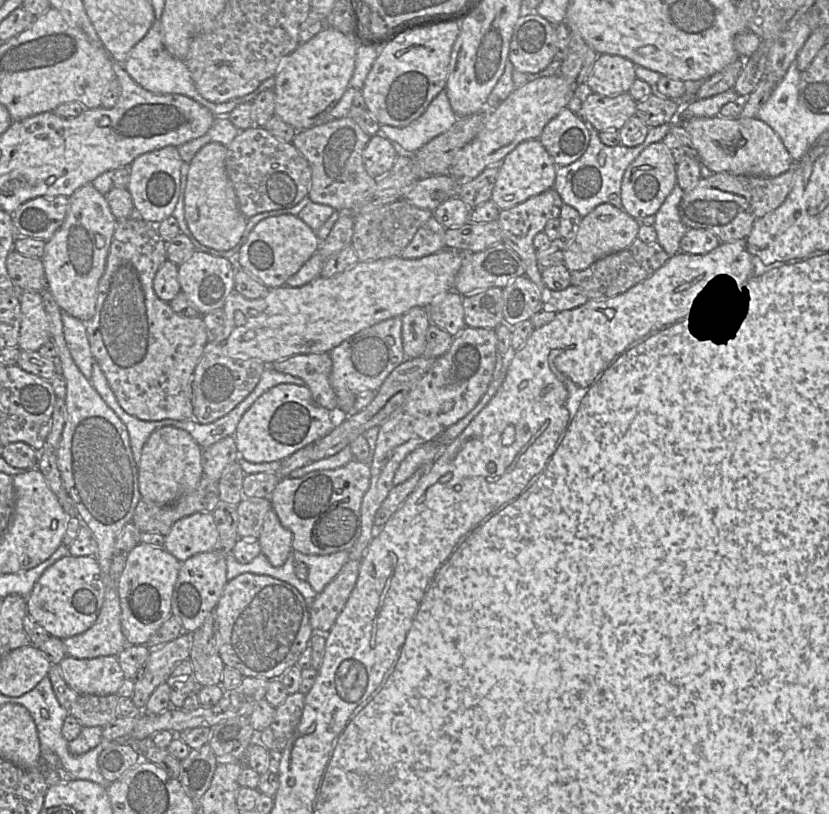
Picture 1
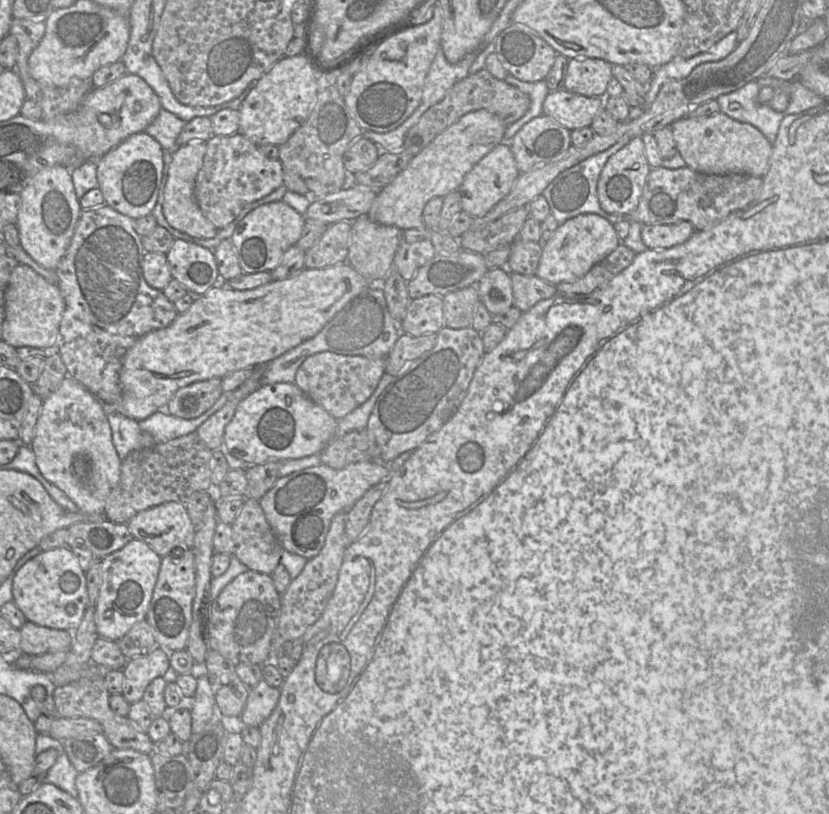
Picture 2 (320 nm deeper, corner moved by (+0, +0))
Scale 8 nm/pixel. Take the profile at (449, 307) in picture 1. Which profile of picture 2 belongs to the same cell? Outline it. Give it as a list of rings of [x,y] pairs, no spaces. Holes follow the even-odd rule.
[[[433,294],[411,299],[405,317],[400,322],[401,332],[411,336],[437,333],[443,327],[443,300]]]

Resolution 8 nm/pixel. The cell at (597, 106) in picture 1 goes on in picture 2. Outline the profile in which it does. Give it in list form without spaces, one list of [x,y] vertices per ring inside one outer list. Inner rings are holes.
[[[563,88],[548,93],[542,111],[561,126],[574,131],[591,125],[594,117],[603,108],[604,98],[587,97]]]

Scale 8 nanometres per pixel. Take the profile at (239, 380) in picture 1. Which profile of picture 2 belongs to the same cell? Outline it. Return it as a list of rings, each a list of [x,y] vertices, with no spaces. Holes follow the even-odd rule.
[[[219,378],[195,382],[178,390],[167,409],[175,417],[195,419],[210,409],[222,394]]]

